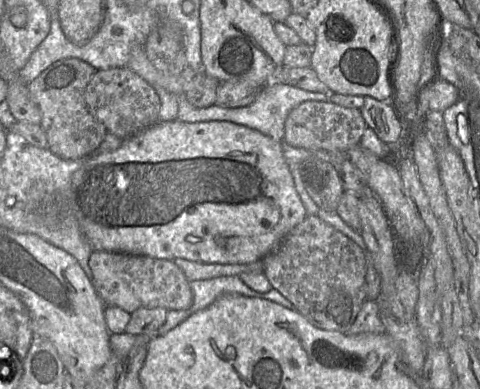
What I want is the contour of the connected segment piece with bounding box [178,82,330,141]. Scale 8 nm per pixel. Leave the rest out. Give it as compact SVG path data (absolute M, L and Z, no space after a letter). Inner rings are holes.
M270 82L262 87L257 98L251 104L237 108L228 108L217 104L197 108L188 102L186 93L182 93L178 95L178 119L182 122L229 121L257 130L274 140L283 141L285 121L289 112L305 101L329 101L329 93L311 92L280 82Z

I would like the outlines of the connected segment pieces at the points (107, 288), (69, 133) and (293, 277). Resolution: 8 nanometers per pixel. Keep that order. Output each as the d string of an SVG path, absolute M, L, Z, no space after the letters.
M93 251L89 257L89 267L92 283L102 301L130 314L138 308L184 310L193 303L190 282L172 260L124 252Z
M65 58L56 61L27 83L30 97L41 111L40 125L46 132L49 150L63 159L90 156L107 134L106 126L90 113L84 98L86 87L95 72L95 68L83 60Z
M307 215L261 261L272 287L320 329L345 334L366 301L363 250L318 215Z

